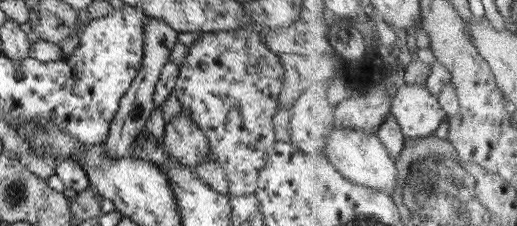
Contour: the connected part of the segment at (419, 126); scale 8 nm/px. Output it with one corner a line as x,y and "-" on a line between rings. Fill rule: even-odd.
404,84
392,100
392,115
405,136
422,138
437,133
448,114
426,84

